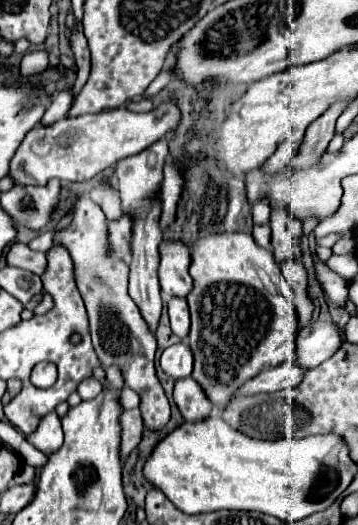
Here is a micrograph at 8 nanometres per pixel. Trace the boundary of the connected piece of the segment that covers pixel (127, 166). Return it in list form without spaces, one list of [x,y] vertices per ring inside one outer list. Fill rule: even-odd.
[[[161,138],[155,144],[151,144],[149,148],[145,148],[143,152],[123,158],[117,168],[115,174],[119,178],[119,192],[121,192],[121,200],[123,200],[123,208],[127,214],[131,214],[135,218],[135,228],[133,228],[133,240],[131,240],[131,252],[133,252],[133,260],[131,260],[131,272],[129,272],[129,296],[133,298],[133,302],[139,306],[141,316],[147,320],[149,328],[155,330],[159,316],[161,316],[161,308],[163,308],[163,298],[161,298],[161,288],[159,288],[159,280],[157,280],[157,266],[159,266],[159,244],[163,240],[163,232],[159,228],[159,202],[157,202],[157,188],[161,184],[163,178],[163,164],[167,158],[167,140]]]

